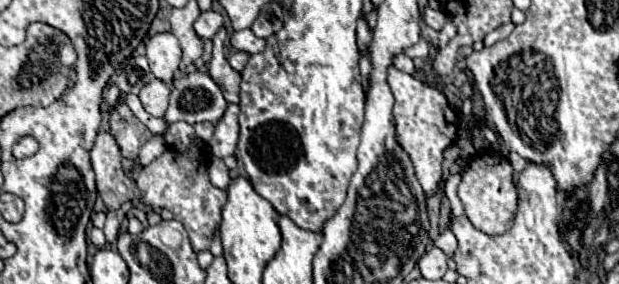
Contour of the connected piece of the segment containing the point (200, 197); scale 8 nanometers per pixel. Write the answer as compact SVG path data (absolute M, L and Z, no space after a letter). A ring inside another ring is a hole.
M197 138L195 144L183 152L175 150L173 146L167 146L167 150L159 158L155 158L139 172L137 188L141 190L143 202L147 206L151 206L153 210L169 210L173 218L185 226L191 248L195 252L209 250L209 244L221 222L221 208L227 202L227 192L215 188L209 182L207 148L203 140Z

